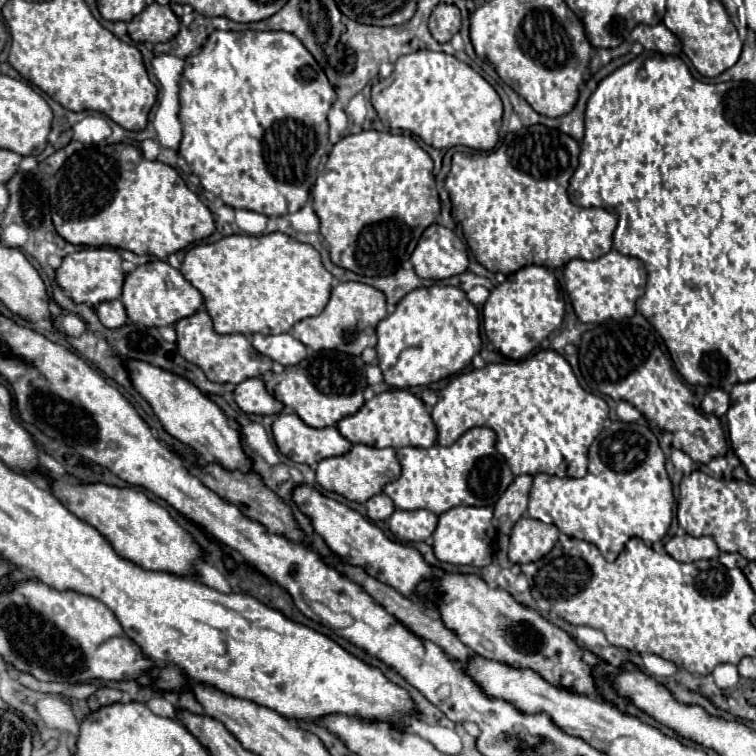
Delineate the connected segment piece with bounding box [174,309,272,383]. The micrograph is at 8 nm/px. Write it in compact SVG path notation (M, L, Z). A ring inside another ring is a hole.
M206 309L196 311L190 317L180 319L174 323L176 335L178 335L178 353L198 365L204 375L214 383L240 383L250 377L262 377L266 371L270 371L272 361L258 353L252 343L244 335L220 335L212 327L212 319L206 313Z

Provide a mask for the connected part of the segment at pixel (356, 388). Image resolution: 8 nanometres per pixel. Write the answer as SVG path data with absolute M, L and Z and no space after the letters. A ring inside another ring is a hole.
M340 351L310 353L300 365L286 367L280 375L270 375L266 389L286 407L290 407L310 427L330 427L340 419L354 415L364 405L364 389L368 387L364 375L364 361L360 357Z

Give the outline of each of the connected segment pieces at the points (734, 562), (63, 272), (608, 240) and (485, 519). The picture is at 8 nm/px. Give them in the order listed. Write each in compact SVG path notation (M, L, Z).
M721 552L719 555L719 561L727 569L732 568L743 569L748 564L748 560L742 557L739 553Z
M87 247L82 251L70 253L56 269L56 283L64 289L64 293L74 303L86 303L86 305L98 305L102 301L118 299L122 293L124 277L126 273L122 269L122 257L111 247Z
M532 125L532 127L522 127L516 133L508 133L504 137L502 145L494 151L488 151L488 153L478 153L478 151L476 153L456 153L452 157L452 169L446 177L446 191L450 193L450 201L452 201L452 217L460 223L460 227L464 231L464 237L468 241L468 247L474 253L474 257L480 265L484 265L492 273L500 271L504 275L510 275L510 273L514 273L514 271L518 271L526 265L542 265L542 267L548 267L548 269L558 269L558 267L564 267L572 259L588 259L588 261L598 259L598 257L602 257L604 253L608 253L612 249L612 235L614 235L614 229L616 229L616 215L608 213L606 209L596 209L596 207L584 209L584 207L572 205L568 195L566 195L568 181L570 181L570 177L574 175L574 171L578 167L578 153L580 153L580 147L570 135L560 133L558 129L544 127L544 125Z
M454 507L438 517L438 527L434 531L434 553L440 561L452 565L474 565L486 567L492 563L492 543L496 537L496 529L492 525L494 511L492 507Z

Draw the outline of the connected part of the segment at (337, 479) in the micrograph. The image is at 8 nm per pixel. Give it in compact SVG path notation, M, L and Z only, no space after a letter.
M354 445L346 455L322 459L316 469L316 483L322 489L344 495L348 501L356 503L366 503L372 495L380 493L386 483L392 483L398 477L400 477L400 463L396 459L394 449L390 447L376 449L368 445Z

